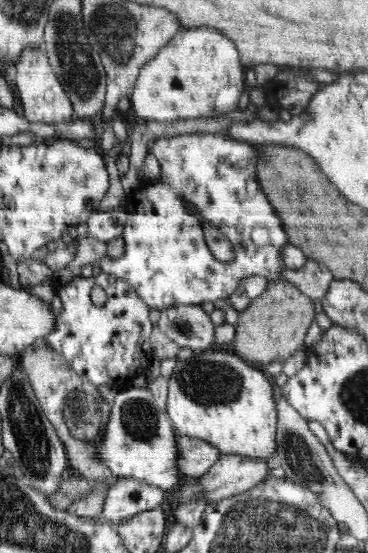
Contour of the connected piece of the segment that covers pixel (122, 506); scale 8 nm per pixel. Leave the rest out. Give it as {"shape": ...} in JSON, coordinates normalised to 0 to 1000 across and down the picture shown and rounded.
{"shape":[[[321,864],[283,899],[274,935],[318,949],[386,924],[432,919],[451,888],[356,864]]]}

